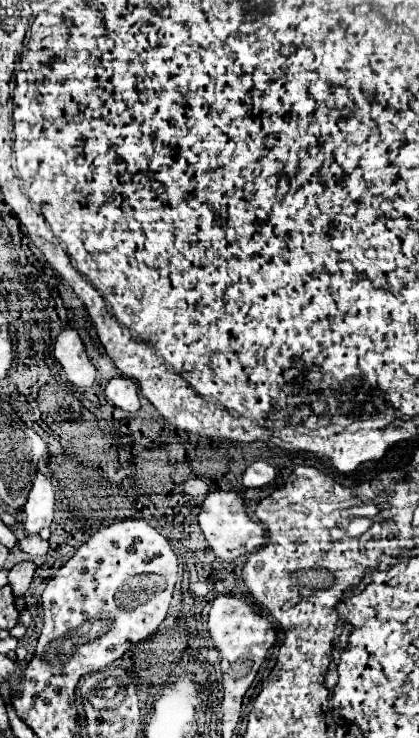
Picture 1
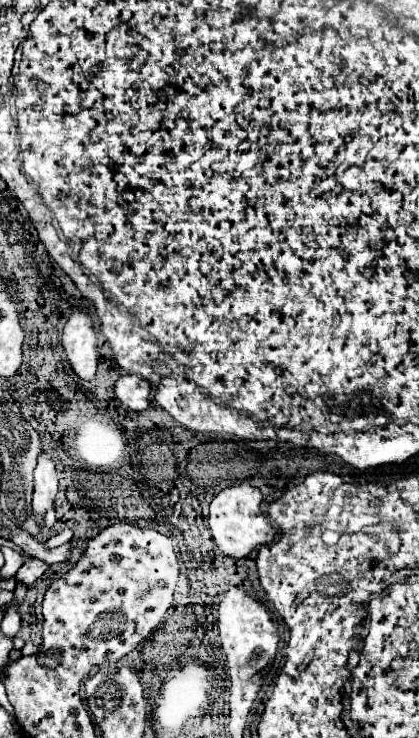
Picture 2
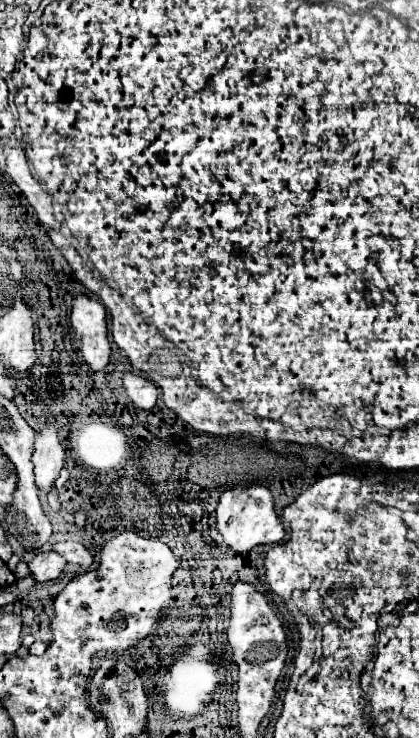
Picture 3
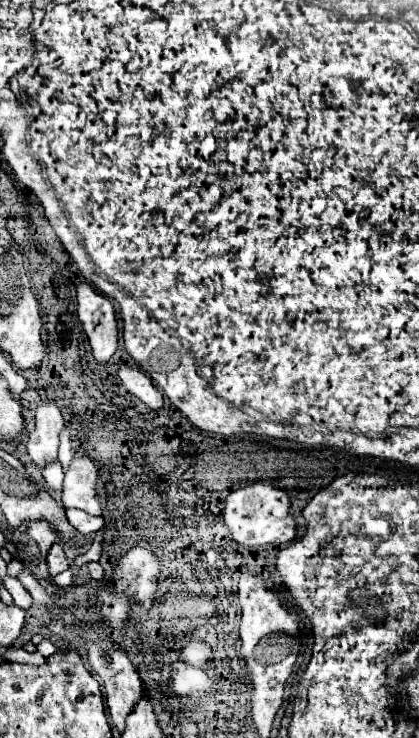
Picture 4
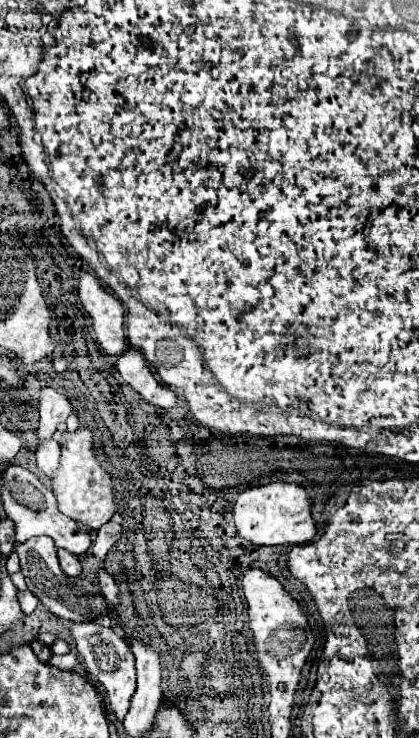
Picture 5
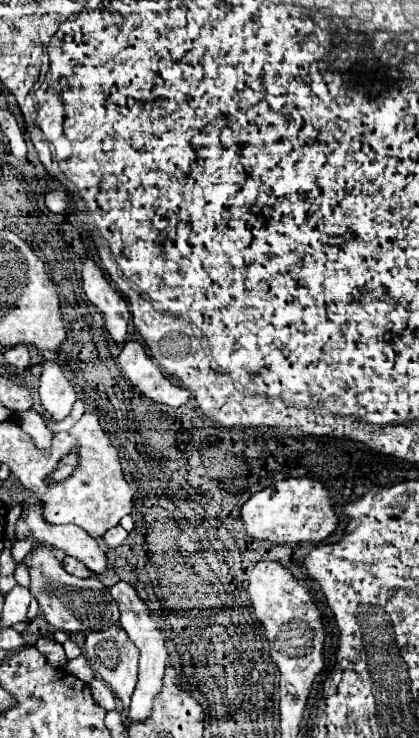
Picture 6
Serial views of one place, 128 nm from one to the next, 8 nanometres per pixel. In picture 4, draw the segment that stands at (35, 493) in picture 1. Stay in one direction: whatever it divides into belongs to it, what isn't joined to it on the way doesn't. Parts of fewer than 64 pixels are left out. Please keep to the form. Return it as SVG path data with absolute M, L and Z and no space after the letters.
M40 404L36 410L34 422L36 426L28 434L26 450L32 462L44 470L48 466L48 460L58 458L60 432L64 428L64 418L54 404Z

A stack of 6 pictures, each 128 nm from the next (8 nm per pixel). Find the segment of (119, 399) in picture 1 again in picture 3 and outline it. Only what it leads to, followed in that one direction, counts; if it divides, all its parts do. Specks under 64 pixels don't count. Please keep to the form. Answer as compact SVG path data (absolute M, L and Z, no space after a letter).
M124 374L124 390L136 408L150 410L156 404L158 388L144 376Z

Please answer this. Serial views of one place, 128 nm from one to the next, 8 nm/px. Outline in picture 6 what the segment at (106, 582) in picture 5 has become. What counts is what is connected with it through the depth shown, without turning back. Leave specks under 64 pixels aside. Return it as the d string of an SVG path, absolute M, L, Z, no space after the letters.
M116 582L110 588L110 594L118 602L118 608L120 608L120 626L126 630L128 638L140 650L140 674L138 674L136 690L132 694L130 718L132 720L146 720L150 716L150 712L152 712L152 702L154 702L154 698L158 696L158 692L162 688L162 676L164 676L164 670L166 670L166 664L168 664L164 636L160 634L156 624L150 620L150 612L146 608L146 604L138 598L138 594L134 592L134 588L128 582Z

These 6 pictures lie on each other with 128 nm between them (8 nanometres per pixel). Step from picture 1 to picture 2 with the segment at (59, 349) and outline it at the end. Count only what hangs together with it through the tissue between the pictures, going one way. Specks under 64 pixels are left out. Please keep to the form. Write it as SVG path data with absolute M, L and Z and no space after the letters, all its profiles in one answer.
M82 312L72 314L68 324L64 324L60 342L74 374L80 380L92 380L92 374L96 374L96 364L100 354L90 318Z

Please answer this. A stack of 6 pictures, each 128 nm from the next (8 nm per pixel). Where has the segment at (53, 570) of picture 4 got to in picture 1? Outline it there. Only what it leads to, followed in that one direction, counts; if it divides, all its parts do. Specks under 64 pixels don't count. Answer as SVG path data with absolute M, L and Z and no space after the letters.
M20 562L14 568L10 568L10 572L8 572L8 586L12 588L12 594L16 598L22 598L24 592L28 590L34 570L36 570L34 562Z

